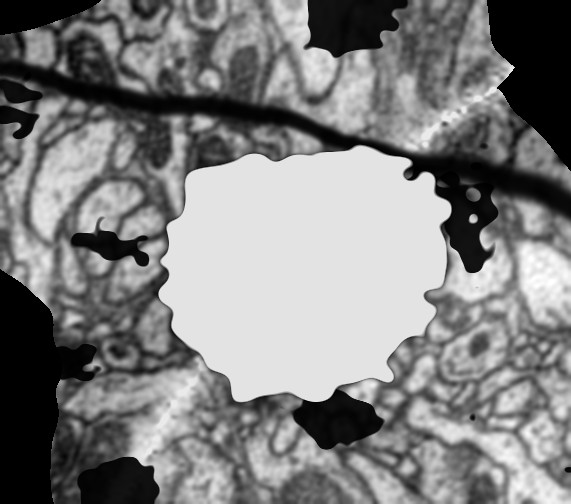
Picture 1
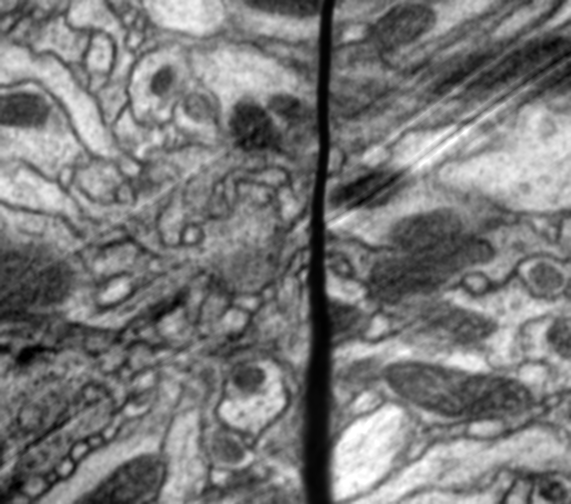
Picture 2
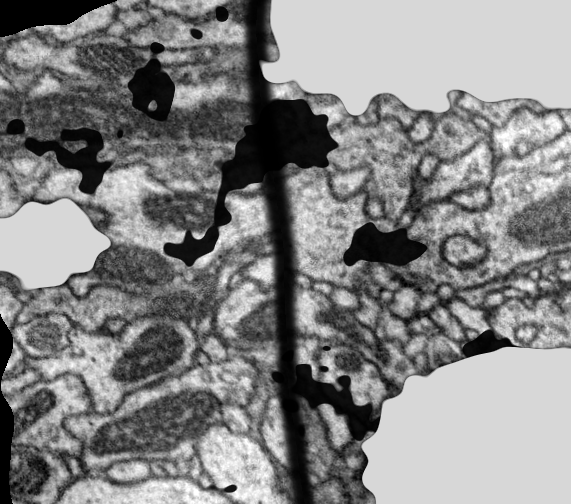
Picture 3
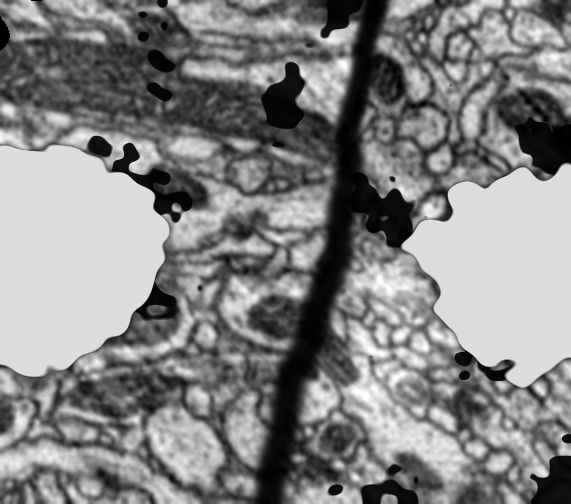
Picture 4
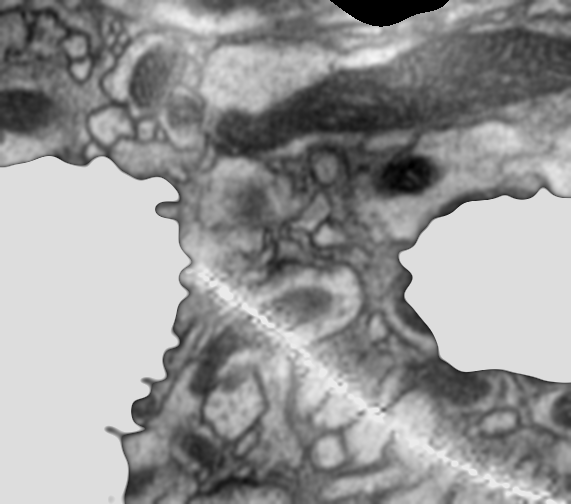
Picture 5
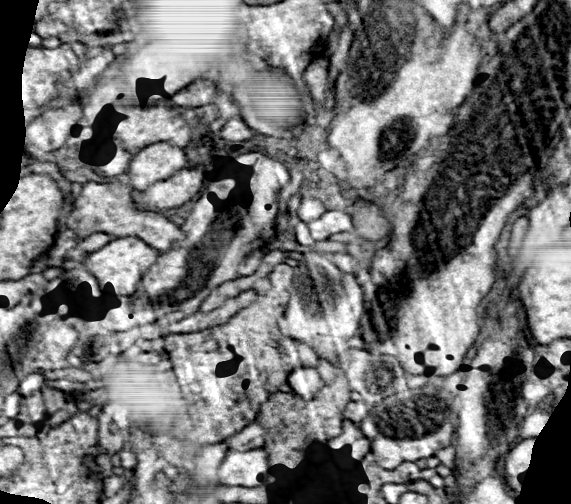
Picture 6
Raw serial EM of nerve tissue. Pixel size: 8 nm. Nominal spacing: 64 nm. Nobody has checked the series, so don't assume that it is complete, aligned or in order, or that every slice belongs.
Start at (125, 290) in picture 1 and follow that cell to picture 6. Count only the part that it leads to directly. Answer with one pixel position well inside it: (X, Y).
(184, 184)

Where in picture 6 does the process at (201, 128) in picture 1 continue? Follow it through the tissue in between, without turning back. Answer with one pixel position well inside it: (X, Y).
(233, 128)

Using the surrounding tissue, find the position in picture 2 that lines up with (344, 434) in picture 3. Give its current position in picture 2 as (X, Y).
(281, 447)

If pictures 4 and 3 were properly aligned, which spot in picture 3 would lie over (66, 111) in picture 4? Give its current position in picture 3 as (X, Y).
(31, 161)

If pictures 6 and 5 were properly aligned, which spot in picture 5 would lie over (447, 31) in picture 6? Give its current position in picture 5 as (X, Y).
(536, 160)

